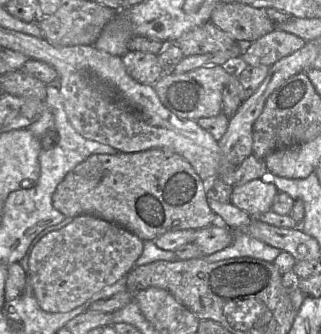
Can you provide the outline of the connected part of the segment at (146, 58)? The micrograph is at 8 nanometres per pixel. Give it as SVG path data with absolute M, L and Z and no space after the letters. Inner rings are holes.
M129 50L122 60L128 74L139 83L154 85L163 75L157 54Z

